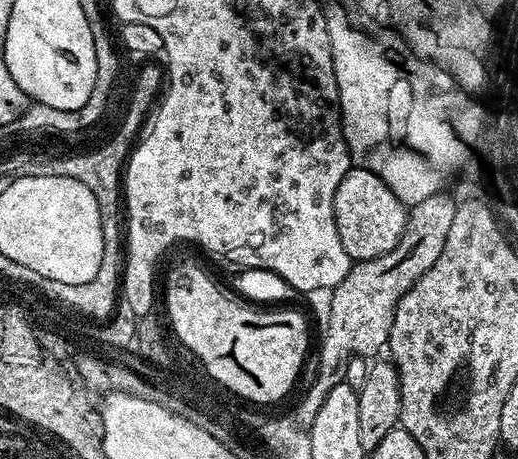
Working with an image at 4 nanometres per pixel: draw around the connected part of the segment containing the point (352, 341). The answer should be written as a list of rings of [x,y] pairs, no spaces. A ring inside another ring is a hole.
[[[442,190],[430,198],[410,205],[408,222],[402,238],[392,251],[375,259],[356,261],[347,278],[332,289],[329,300],[329,337],[321,348],[325,360],[340,358],[373,358],[386,347],[391,334],[395,306],[407,290],[435,264],[447,242],[448,231],[455,220],[458,201]]]

